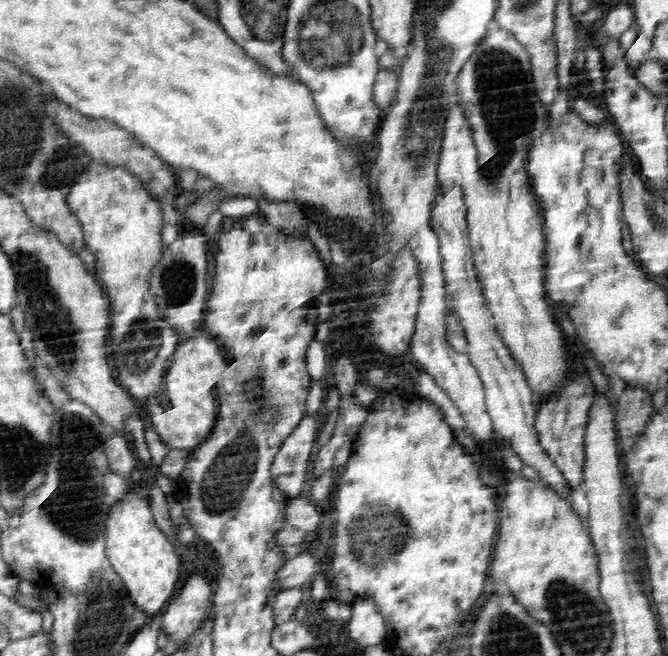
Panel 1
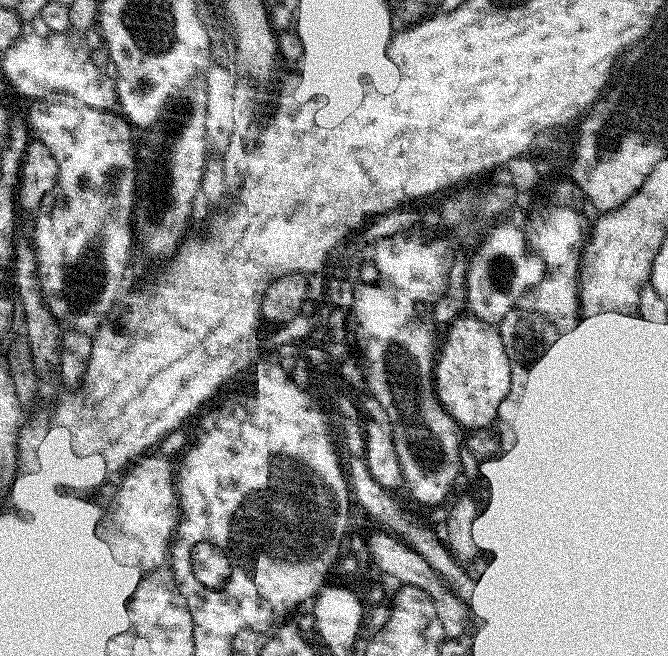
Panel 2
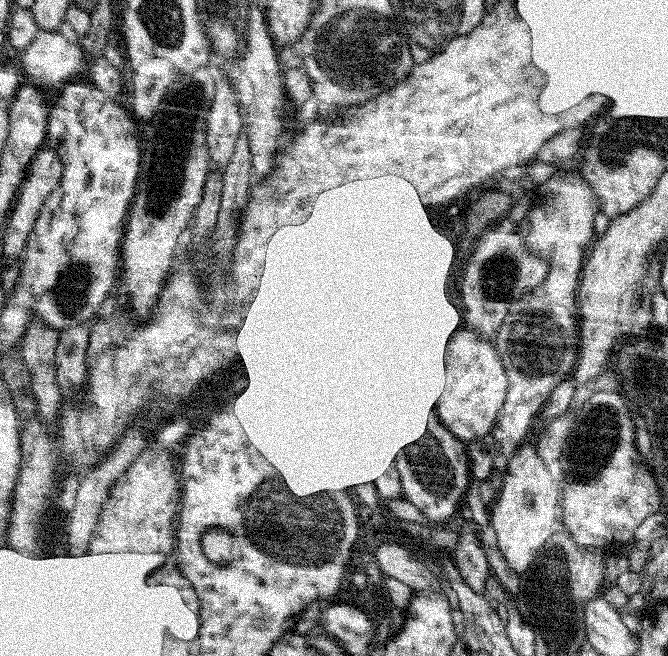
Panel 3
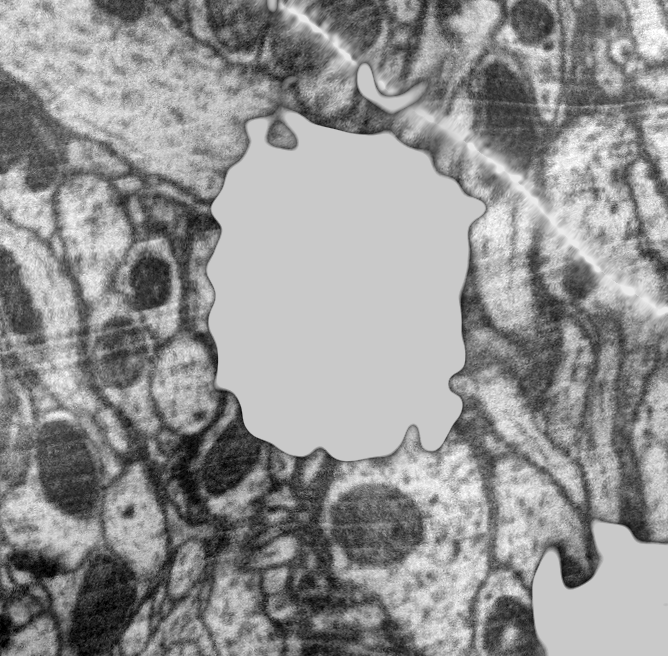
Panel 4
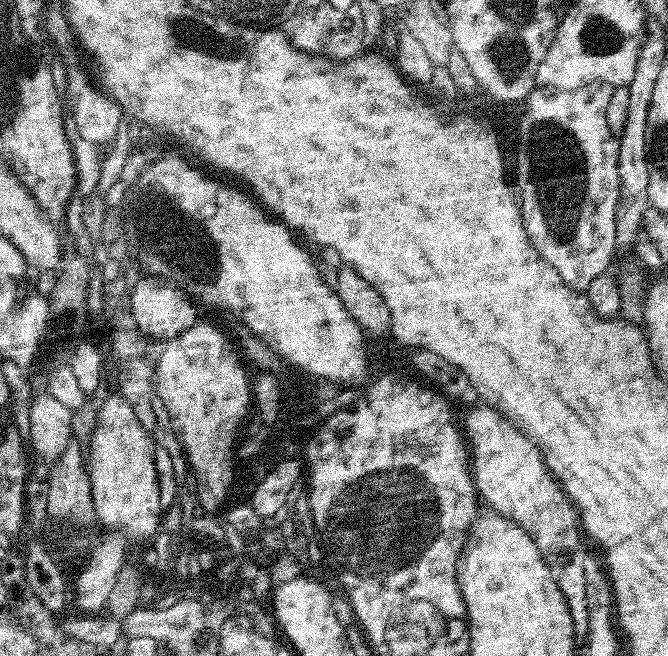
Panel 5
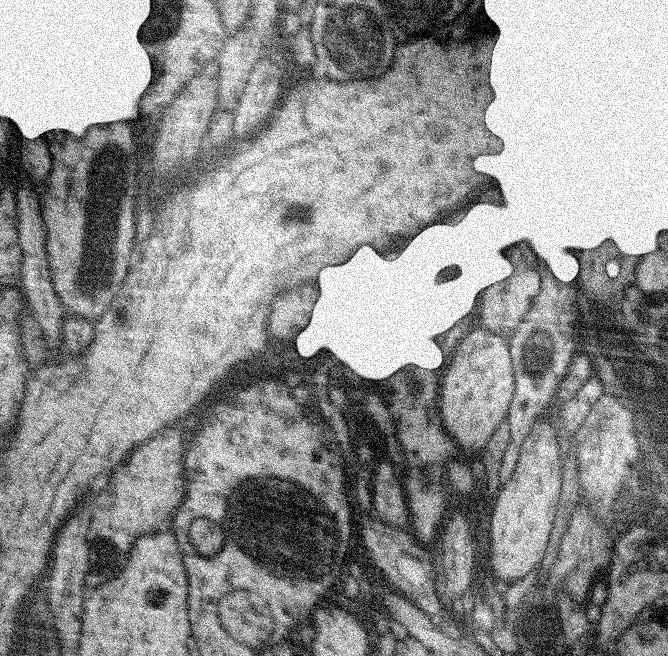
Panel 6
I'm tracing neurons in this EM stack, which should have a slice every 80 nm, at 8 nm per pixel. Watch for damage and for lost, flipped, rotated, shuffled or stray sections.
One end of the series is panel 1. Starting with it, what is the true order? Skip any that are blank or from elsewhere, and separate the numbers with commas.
1, 4, 3, 2, 6, 5

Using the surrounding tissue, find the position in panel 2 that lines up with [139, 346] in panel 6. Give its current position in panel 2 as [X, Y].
[135, 357]

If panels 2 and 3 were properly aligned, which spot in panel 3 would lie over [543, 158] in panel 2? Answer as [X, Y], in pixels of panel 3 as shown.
[549, 162]

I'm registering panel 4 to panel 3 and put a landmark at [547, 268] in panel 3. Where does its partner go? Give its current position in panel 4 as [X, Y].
[106, 278]

